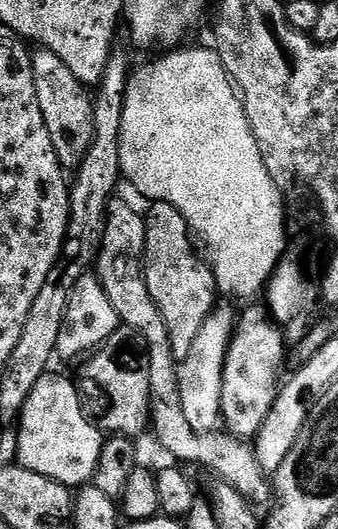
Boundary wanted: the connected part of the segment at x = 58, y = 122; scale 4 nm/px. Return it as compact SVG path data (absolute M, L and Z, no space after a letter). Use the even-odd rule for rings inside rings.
M36 50L32 54L31 64L41 113L45 117L45 129L49 129L49 137L53 137L53 149L64 168L77 169L85 153L89 153L89 145L95 132L93 125L95 104L92 96L85 84L77 77L73 77L73 69L69 69L69 65L65 65L65 61L57 57L57 53Z

